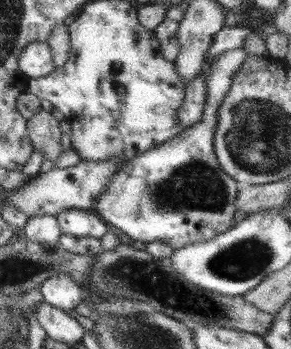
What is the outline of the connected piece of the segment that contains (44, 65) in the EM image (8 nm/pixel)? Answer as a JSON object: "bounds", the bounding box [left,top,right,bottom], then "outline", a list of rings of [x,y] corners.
{"bounds":[19,41,56,79],"outline":[[[46,41],[30,43],[19,54],[19,70],[29,79],[46,77],[56,69],[51,54]]]}

